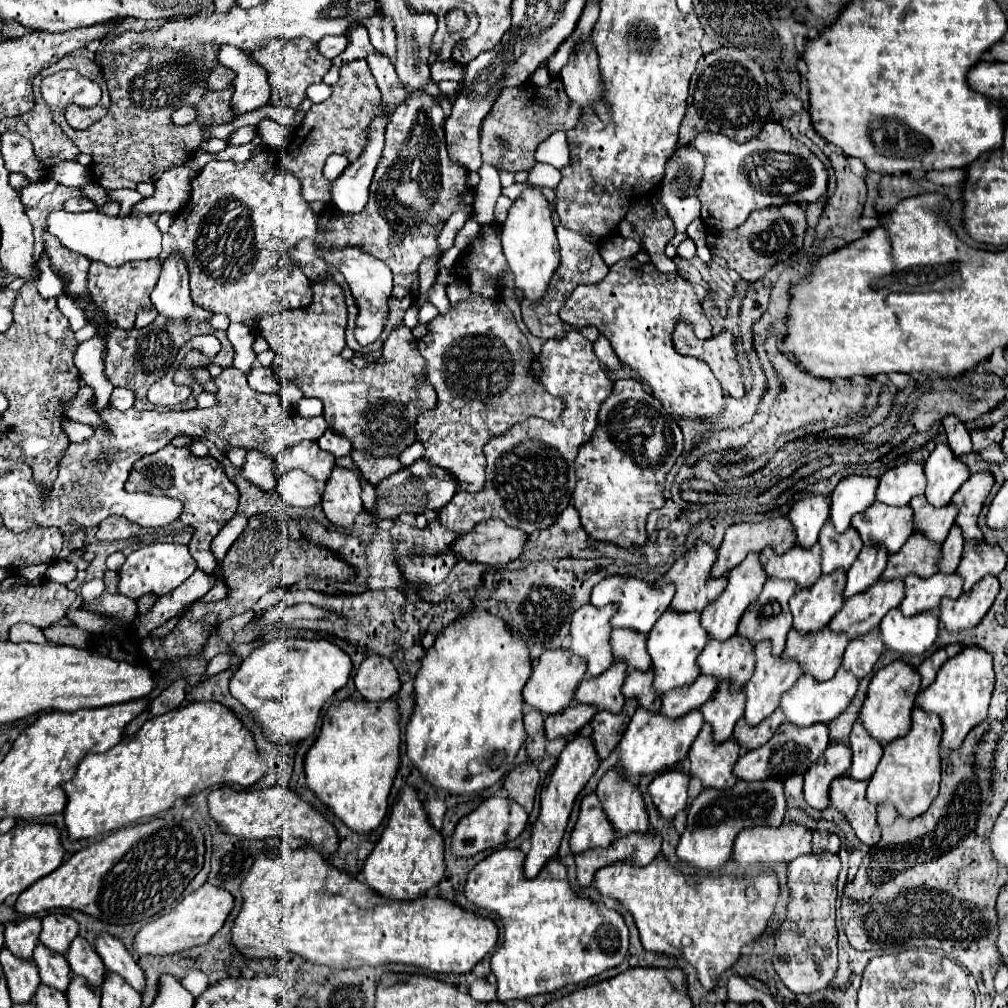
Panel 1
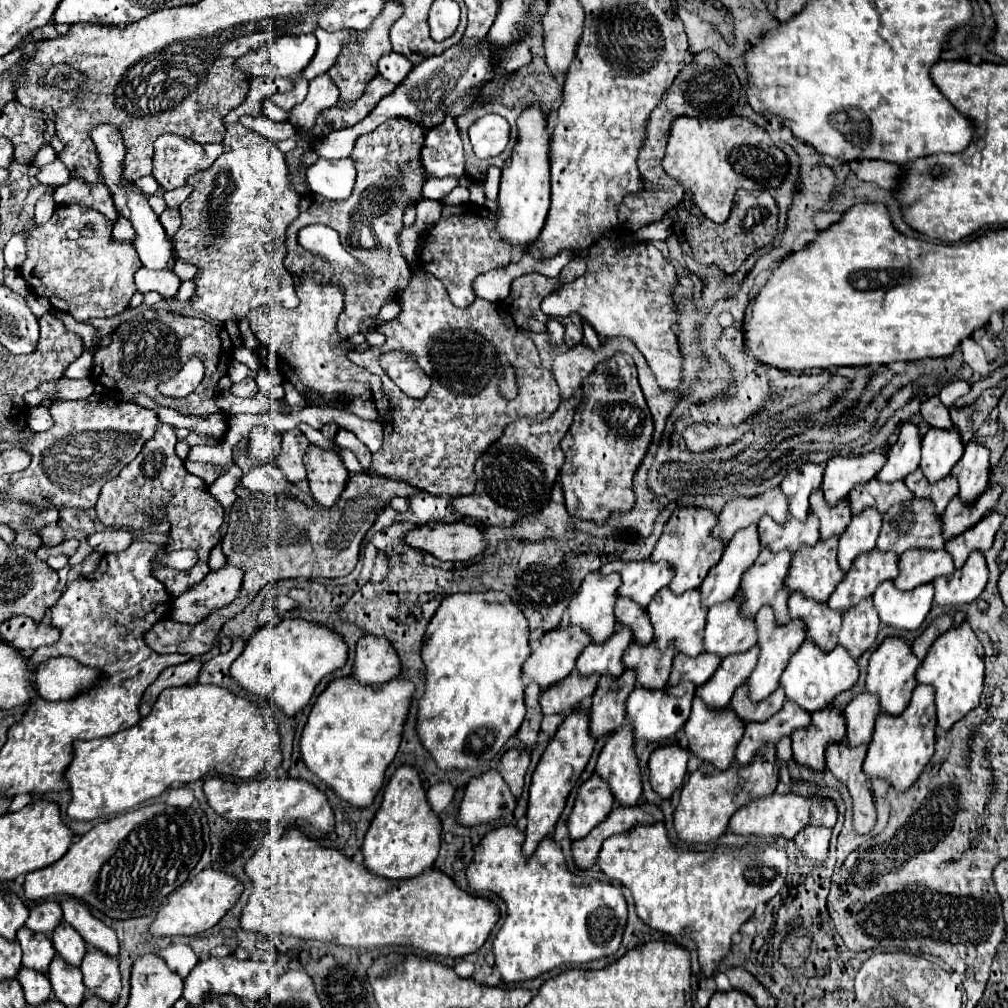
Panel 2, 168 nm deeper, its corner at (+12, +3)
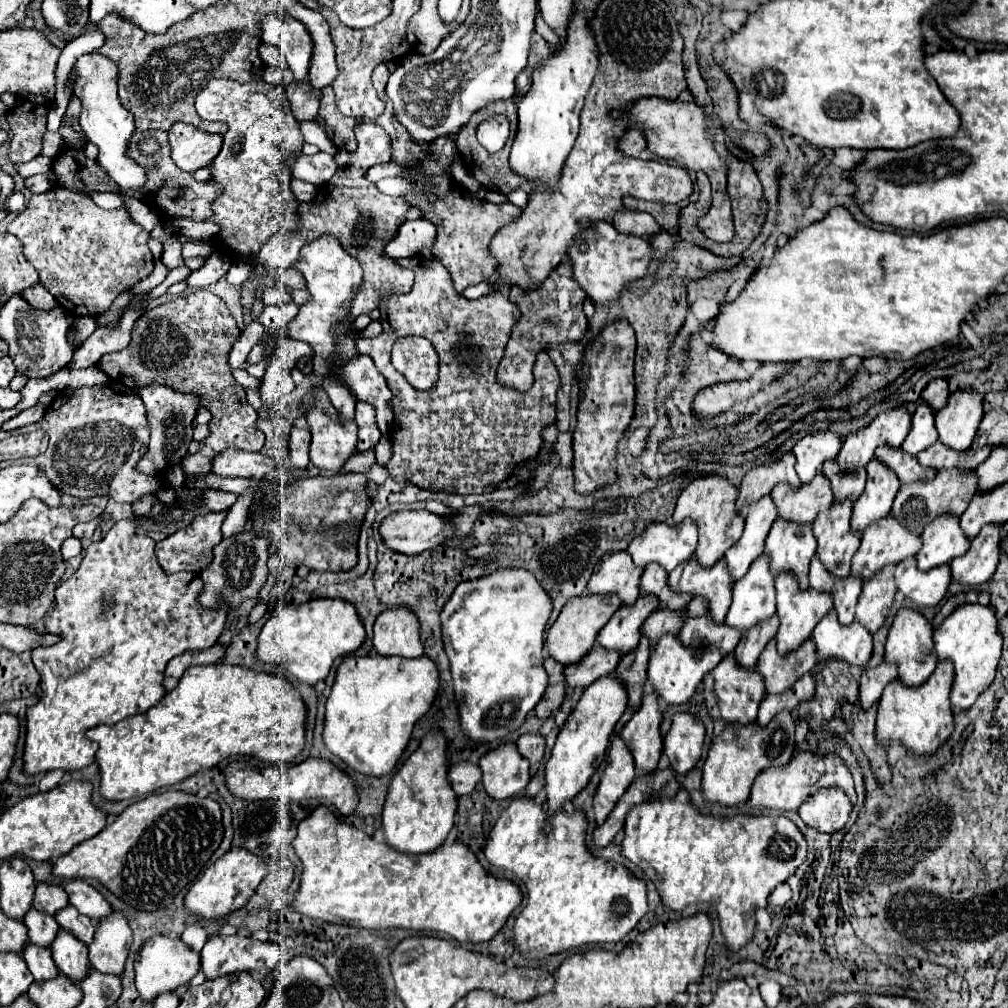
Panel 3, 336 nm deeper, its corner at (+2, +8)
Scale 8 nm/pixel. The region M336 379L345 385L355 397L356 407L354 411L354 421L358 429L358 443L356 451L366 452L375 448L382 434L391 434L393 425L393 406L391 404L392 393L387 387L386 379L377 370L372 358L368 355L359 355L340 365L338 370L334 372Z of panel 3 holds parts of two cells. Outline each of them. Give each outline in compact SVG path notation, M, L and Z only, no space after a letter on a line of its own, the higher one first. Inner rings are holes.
M359 355L347 364L340 365L334 374L356 401L363 401L373 406L380 433L391 434L394 421L392 393L372 358L368 355Z
M356 401L354 421L358 429L358 443L356 451L366 452L375 448L382 436L375 419L375 410L366 402Z

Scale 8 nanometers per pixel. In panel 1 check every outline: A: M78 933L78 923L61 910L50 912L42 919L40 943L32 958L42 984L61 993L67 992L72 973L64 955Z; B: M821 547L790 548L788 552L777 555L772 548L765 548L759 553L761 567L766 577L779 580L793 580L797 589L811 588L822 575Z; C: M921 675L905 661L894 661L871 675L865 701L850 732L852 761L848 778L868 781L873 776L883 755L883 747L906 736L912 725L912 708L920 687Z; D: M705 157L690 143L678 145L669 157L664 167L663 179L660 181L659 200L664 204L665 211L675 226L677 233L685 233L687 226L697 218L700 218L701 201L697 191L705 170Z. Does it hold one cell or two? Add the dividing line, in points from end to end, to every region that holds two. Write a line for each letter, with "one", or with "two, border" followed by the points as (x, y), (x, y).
A: two, border (40, 943), (50, 950), (63, 955)
B: one
C: two, border (858, 718), (864, 729), (883, 745)
D: one

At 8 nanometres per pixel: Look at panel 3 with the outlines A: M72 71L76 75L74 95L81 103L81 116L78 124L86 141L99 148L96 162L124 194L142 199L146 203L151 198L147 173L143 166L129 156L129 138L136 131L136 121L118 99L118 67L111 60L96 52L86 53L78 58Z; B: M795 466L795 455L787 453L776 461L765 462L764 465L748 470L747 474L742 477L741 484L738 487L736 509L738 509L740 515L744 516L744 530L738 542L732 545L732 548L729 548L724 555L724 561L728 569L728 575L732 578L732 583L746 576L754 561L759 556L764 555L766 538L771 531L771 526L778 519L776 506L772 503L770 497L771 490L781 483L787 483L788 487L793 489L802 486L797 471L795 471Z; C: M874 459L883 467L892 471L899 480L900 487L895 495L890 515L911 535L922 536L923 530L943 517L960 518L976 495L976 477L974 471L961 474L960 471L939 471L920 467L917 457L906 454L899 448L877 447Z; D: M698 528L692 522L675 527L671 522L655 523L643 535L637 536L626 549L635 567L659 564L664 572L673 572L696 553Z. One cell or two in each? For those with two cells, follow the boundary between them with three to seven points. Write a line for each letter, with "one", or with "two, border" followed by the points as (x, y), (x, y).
A: one
B: two, border (769, 495), (764, 495), (753, 503), (746, 510), (744, 516)
C: two, border (936, 472), (931, 479), (907, 483), (900, 487)
D: one

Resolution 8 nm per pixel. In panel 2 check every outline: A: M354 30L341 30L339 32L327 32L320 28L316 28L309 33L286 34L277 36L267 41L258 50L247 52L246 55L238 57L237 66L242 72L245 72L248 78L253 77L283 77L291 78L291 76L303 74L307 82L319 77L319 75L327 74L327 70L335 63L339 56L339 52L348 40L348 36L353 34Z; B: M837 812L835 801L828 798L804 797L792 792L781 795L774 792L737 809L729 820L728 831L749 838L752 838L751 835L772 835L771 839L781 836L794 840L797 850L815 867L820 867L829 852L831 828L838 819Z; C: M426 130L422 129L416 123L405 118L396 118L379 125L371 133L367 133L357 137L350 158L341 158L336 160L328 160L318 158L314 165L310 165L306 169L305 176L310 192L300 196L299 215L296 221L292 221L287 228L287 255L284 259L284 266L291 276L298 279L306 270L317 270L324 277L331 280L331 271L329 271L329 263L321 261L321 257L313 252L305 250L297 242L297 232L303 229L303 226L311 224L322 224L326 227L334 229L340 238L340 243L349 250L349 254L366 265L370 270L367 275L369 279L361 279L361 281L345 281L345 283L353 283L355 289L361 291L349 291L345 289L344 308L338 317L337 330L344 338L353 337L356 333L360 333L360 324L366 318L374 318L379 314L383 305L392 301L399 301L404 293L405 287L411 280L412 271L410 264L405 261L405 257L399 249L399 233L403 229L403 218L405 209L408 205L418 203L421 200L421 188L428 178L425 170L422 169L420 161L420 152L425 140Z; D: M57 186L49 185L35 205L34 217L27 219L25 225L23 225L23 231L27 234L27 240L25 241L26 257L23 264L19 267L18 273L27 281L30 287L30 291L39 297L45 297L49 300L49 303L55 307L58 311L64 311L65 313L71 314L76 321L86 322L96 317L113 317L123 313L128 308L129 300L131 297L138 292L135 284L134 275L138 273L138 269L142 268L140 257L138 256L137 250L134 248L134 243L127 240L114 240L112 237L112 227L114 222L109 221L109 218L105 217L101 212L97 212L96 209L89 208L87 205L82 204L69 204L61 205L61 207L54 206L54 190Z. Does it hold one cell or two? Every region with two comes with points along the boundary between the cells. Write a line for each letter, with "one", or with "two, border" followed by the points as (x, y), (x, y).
A: two, border (312, 31), (317, 44), (313, 58), (306, 65), (302, 73)
B: two, border (830, 828), (826, 825), (807, 824), (793, 837), (794, 839)
C: two, border (351, 158), (355, 180), (351, 192), (344, 199), (327, 199), (310, 192)
D: two, border (56, 207), (45, 222), (37, 224), (34, 221), (34, 217)

